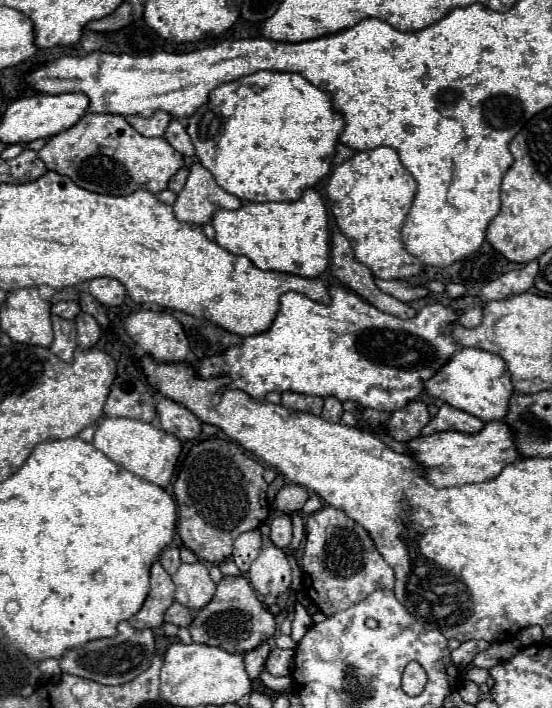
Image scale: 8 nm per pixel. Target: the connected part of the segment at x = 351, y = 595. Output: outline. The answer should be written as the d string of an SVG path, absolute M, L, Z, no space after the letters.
M325 506L313 512L305 524L307 542L303 550L303 580L311 594L311 600L321 608L323 614L347 610L357 602L365 600L377 588L393 588L395 572L377 552L369 532L351 520L343 510Z

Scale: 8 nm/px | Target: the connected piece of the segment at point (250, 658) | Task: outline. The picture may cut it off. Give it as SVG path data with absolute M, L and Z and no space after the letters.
M261 642L257 648L253 648L253 650L249 650L245 654L245 668L247 668L247 674L249 674L251 680L257 678L259 672L263 670L263 664L265 664L265 660L269 656L269 650L271 650L269 644Z

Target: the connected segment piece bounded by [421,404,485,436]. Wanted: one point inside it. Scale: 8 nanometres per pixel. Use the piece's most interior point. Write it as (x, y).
(448, 418)

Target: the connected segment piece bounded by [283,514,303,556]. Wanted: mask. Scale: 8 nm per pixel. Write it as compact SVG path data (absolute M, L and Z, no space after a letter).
M293 514L291 518L293 518L293 540L291 540L291 544L283 550L287 556L293 554L293 552L299 548L301 538L303 538L303 520L301 520L301 514Z

